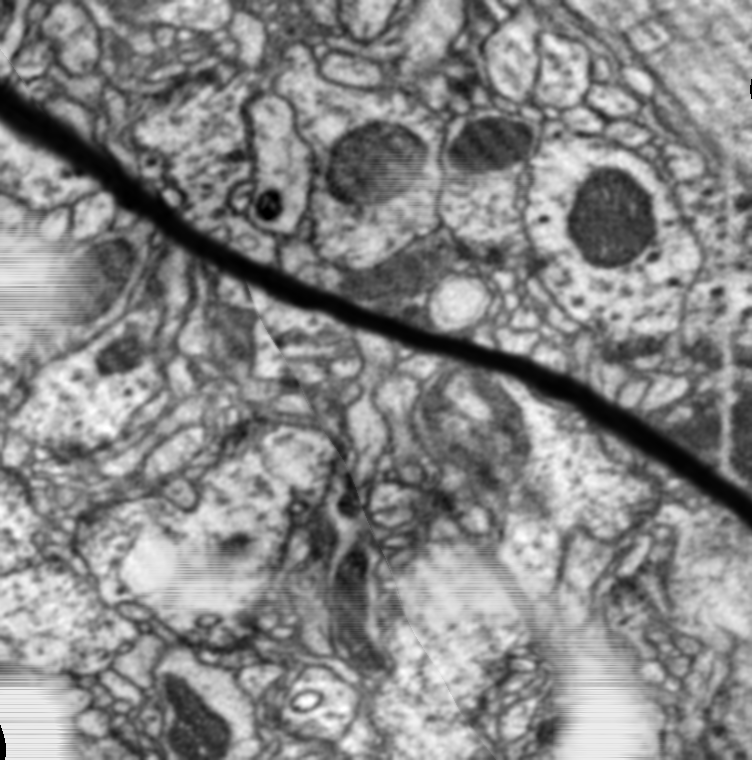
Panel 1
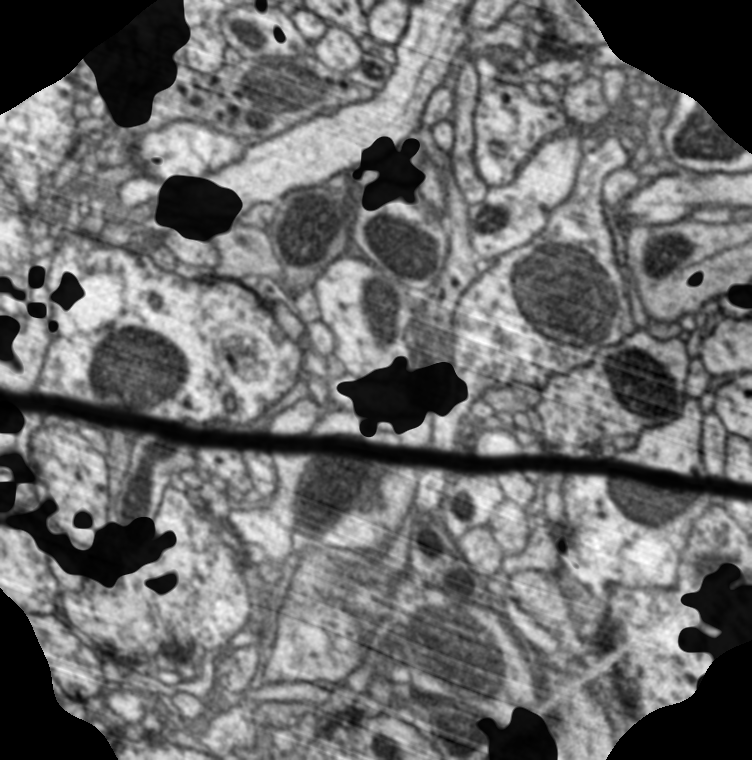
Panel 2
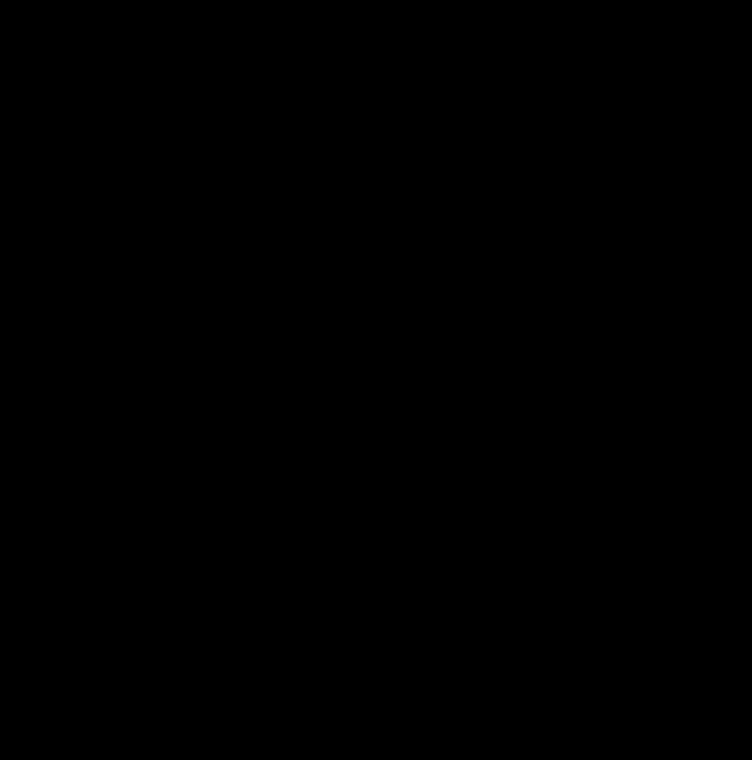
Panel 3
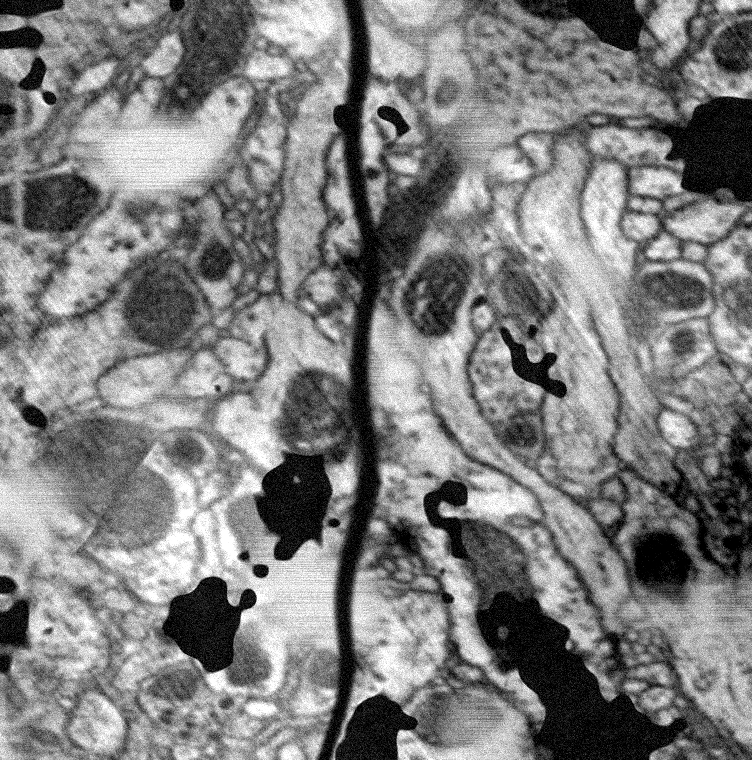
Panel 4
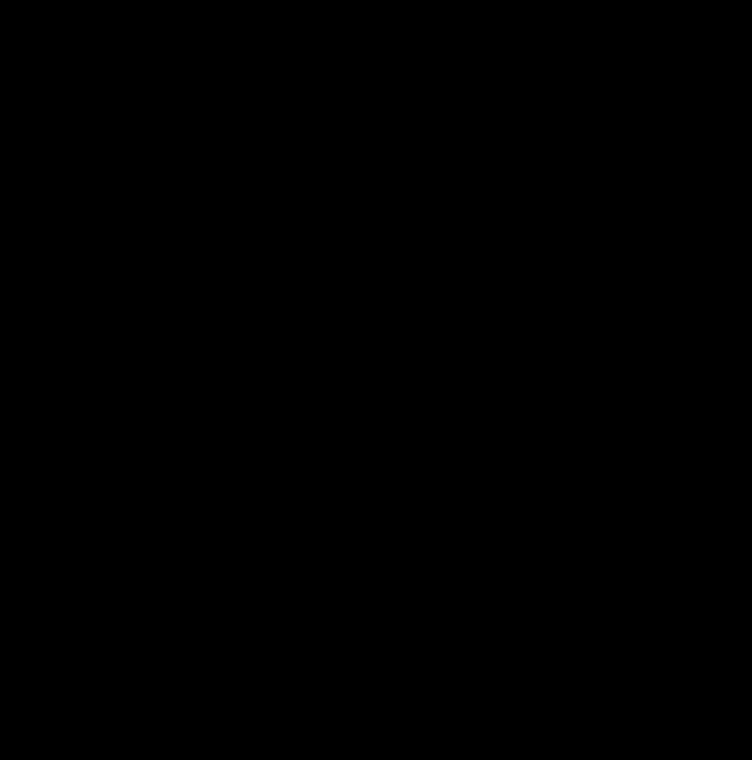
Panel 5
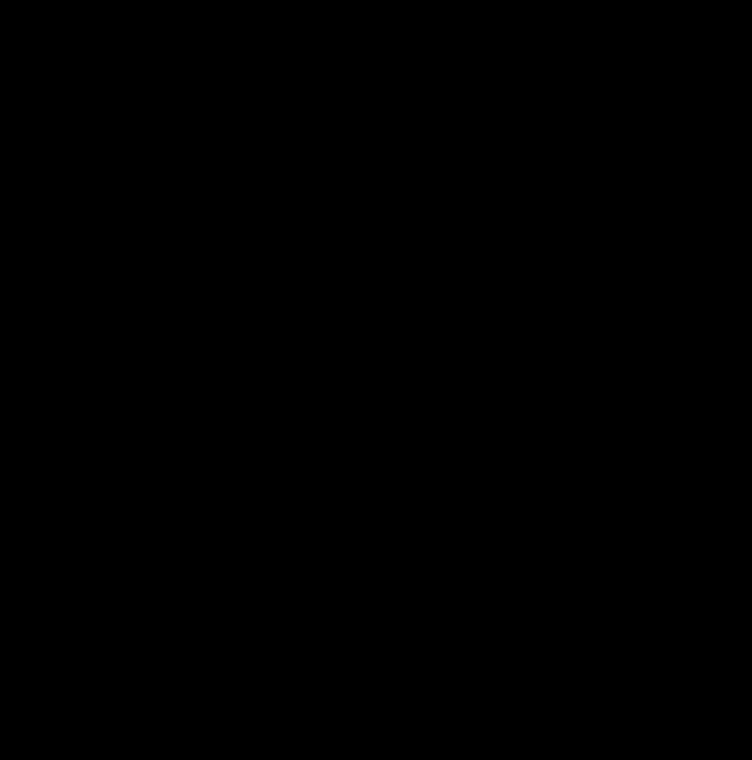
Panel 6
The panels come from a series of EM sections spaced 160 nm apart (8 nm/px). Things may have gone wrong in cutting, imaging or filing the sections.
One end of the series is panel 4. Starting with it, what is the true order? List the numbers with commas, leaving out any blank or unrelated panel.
4, 2, 1

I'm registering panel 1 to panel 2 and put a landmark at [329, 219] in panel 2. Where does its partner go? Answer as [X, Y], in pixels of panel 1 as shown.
[231, 312]

